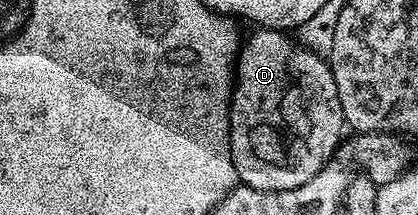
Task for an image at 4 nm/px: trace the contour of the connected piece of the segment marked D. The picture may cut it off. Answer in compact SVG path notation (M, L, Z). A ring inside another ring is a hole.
M258 28L253 31L254 38L241 43L236 63L236 81L230 95L230 151L232 152L232 164L238 173L238 180L241 185L253 190L295 190L308 180L312 180L324 169L327 162L334 157L340 143L343 141L344 119L342 116L342 105L340 96L336 92L336 80L330 71L329 61L323 55L313 54L297 41L289 42L287 35L281 30L267 30Z

